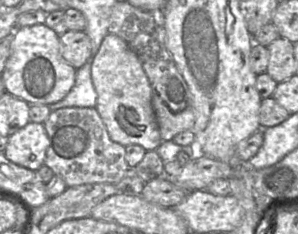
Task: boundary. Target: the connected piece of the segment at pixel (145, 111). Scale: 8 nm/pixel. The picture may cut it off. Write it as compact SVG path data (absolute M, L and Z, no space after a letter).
M108 33L91 64L91 78L97 92L96 109L110 138L123 146L137 144L146 151L162 143L152 105L152 88L137 54L119 36Z

